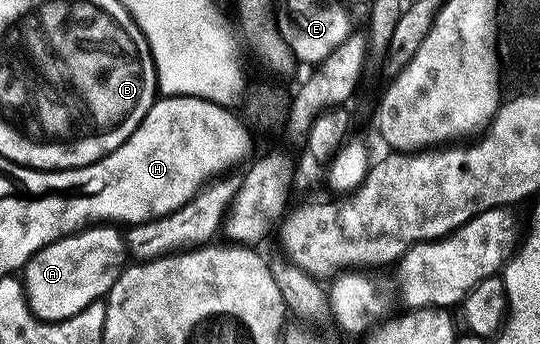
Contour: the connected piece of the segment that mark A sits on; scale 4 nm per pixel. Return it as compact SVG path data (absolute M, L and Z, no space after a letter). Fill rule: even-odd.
M89 227L42 247L22 270L24 295L32 314L42 321L64 321L92 301L107 298L126 265L126 246L116 227Z

